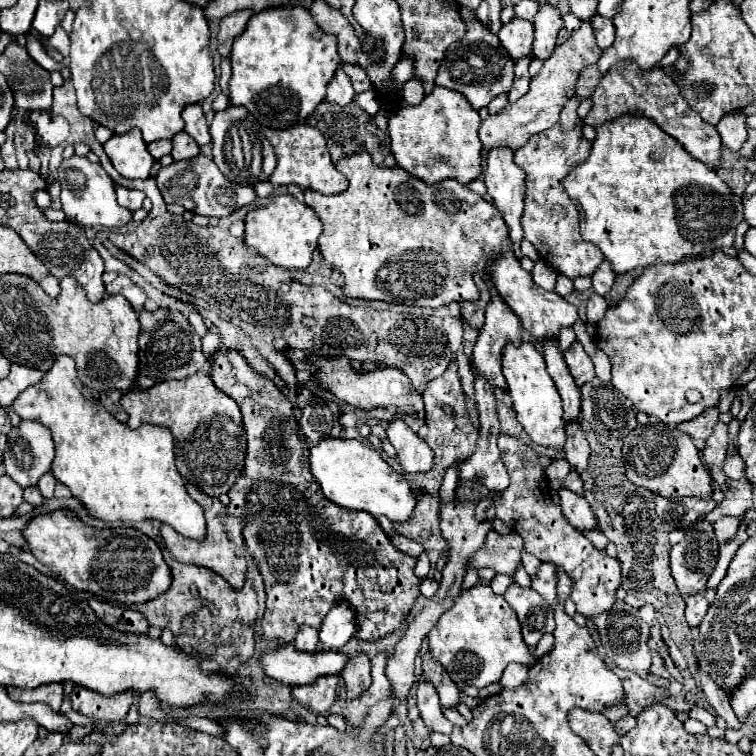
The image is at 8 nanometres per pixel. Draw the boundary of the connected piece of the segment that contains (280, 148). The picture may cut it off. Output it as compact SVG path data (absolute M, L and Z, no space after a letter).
M295 125L287 129L265 127L263 135L269 137L275 149L275 157L277 157L277 167L269 177L273 185L297 183L301 189L313 189L313 191L319 191L321 195L333 195L333 193L341 193L343 189L347 189L347 179L335 169L331 155L327 151L325 137L321 135L319 129L311 125Z

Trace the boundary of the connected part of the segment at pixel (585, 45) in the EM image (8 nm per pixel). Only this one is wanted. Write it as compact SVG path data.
M583 21L579 31L571 33L571 37L563 45L555 47L553 55L543 63L539 75L531 77L531 87L527 93L519 101L507 103L497 115L491 115L481 123L479 139L483 143L483 157L487 157L487 153L497 147L509 147L517 151L529 141L531 135L541 133L543 129L549 129L551 125L555 125L559 121L559 113L563 105L575 95L575 81L579 71L595 63L601 57L601 53L603 51L595 43L591 23Z

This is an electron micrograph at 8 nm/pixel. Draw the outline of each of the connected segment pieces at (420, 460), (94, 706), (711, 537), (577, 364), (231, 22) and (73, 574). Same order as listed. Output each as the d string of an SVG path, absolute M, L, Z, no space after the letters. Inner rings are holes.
M393 419L387 427L387 437L397 451L397 459L407 473L427 473L433 467L431 447L417 437L401 419Z
M75 685L73 693L71 693L73 711L93 717L93 719L121 721L121 719L125 719L131 703L133 703L133 695L129 691L115 693L115 697L107 697L107 695L103 697L99 693L93 693L91 689L83 689L83 687Z
M705 519L685 531L685 539L671 547L671 573L683 595L695 595L705 589L711 571L717 565L719 541L713 525Z
M575 341L575 343L563 353L563 357L565 357L565 363L567 363L567 367L569 367L569 371L571 371L573 379L575 379L575 383L577 383L577 387L585 385L587 381L591 381L591 379L595 377L595 373L593 373L593 363L591 363L589 355L585 353L585 349L583 349L583 345L581 345L579 341Z
M241 9L241 11L235 11L227 17L223 17L219 21L219 33L217 33L217 49L223 57L229 57L231 53L231 43L237 35L241 35L245 31L245 25L249 21L249 17L253 15L251 9Z
M61 509L47 515L37 515L23 529L29 551L39 563L61 575L69 585L89 591L107 603L147 603L171 585L171 569L167 567L159 545L133 527L123 527L121 533L85 525L73 511Z

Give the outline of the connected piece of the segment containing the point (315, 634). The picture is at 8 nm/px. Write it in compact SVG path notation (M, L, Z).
M303 627L303 629L299 629L293 645L295 645L295 649L299 649L299 651L313 653L313 651L317 649L317 641L319 641L319 631L313 629L313 627Z

